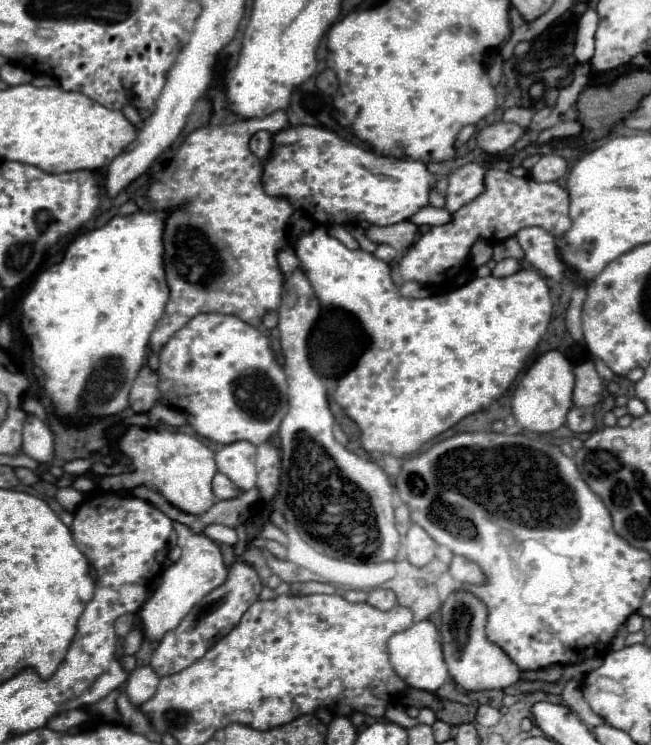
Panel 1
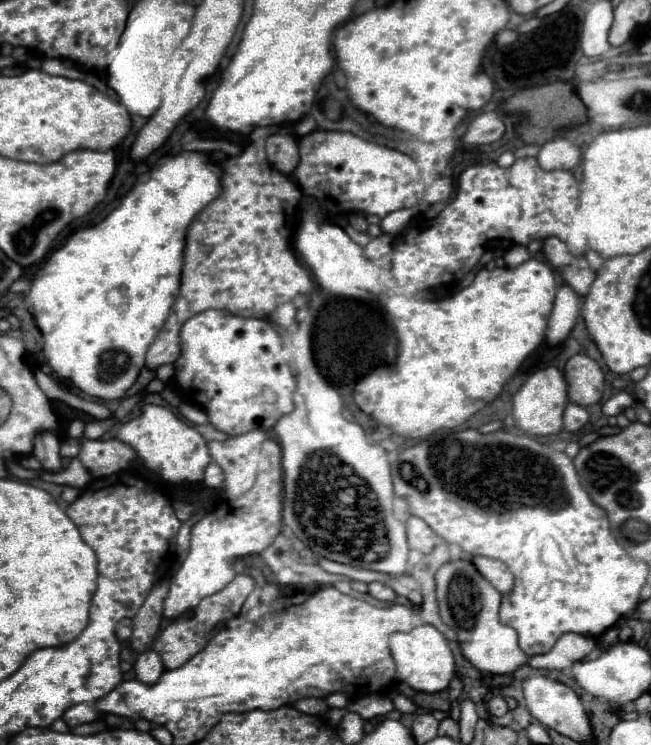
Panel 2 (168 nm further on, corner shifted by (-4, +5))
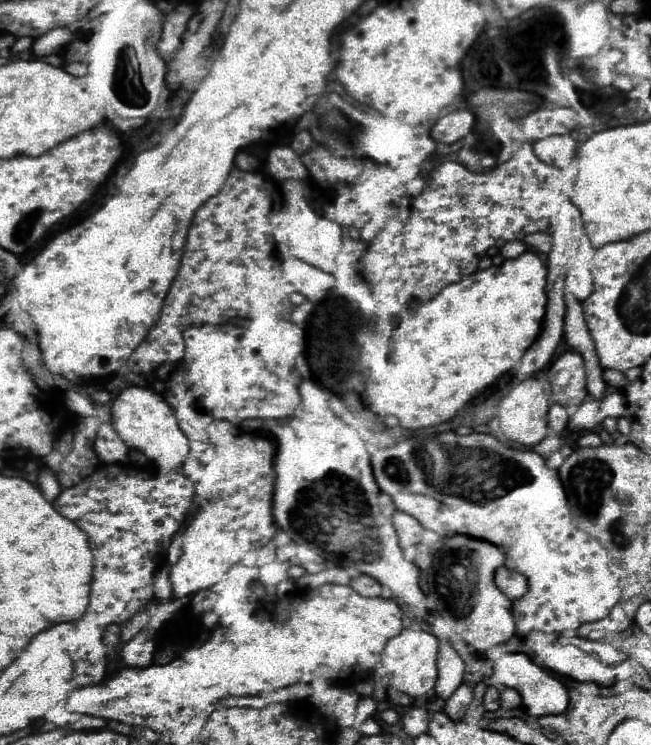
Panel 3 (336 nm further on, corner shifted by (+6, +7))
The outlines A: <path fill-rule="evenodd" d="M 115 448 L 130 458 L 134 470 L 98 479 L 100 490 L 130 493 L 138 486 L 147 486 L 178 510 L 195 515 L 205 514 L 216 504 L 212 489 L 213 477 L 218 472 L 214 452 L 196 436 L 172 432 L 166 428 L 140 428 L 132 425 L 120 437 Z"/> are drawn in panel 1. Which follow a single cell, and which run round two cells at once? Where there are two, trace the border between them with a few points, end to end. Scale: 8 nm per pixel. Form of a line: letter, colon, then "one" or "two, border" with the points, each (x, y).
A: one

